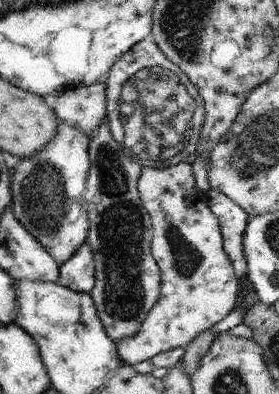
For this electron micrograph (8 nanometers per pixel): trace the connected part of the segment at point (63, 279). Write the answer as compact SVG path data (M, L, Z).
M85 242L71 259L61 266L57 284L75 291L91 293L95 283L95 260L91 247Z

